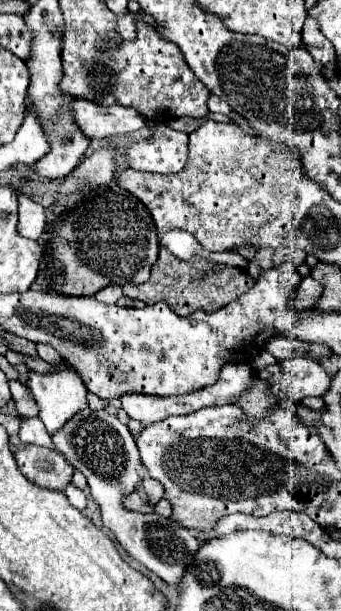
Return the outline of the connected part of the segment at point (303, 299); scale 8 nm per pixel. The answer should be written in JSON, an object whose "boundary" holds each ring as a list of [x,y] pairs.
{"boundary":[[[304,277],[302,283],[298,283],[296,291],[292,293],[292,307],[298,307],[298,311],[306,311],[316,303],[320,295],[322,295],[322,285],[312,277]]]}

